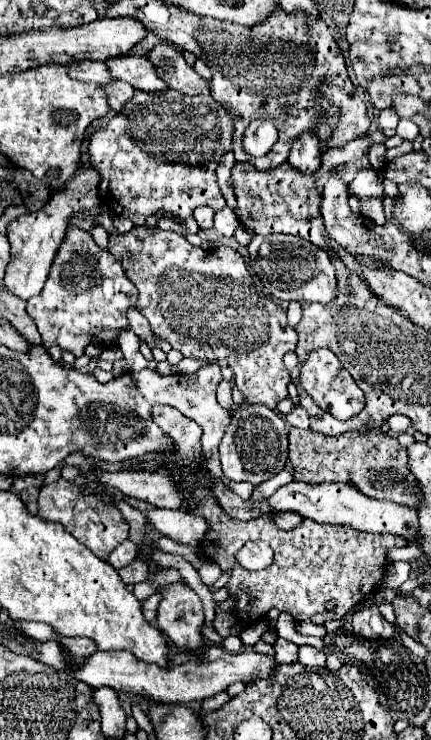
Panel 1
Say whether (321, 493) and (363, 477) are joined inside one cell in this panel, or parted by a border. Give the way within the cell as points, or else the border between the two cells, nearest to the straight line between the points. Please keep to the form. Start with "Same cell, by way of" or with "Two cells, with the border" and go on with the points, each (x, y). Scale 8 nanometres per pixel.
Two cells, with the border (294, 481), (311, 484), (354, 483), (369, 498), (377, 500), (387, 499), (397, 504), (416, 508)

